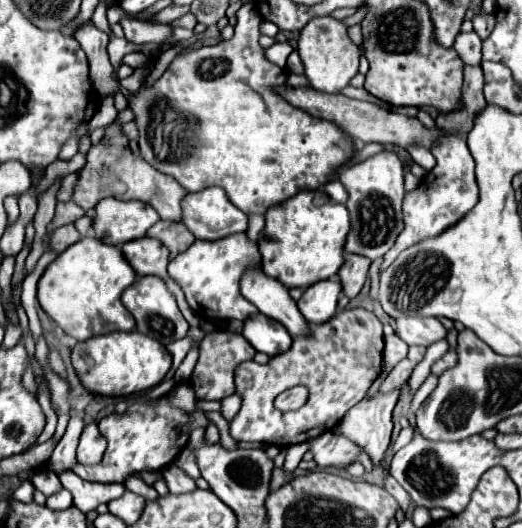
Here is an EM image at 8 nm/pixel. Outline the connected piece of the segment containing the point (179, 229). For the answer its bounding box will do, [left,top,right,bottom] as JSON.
[147,221,195,257]

